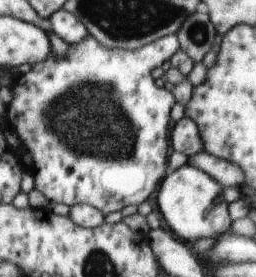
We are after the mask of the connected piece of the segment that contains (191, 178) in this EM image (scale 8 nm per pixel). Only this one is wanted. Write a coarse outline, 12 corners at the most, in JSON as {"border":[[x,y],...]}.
{"border":[[187,162],[156,206],[182,241],[231,228],[220,183]]}

